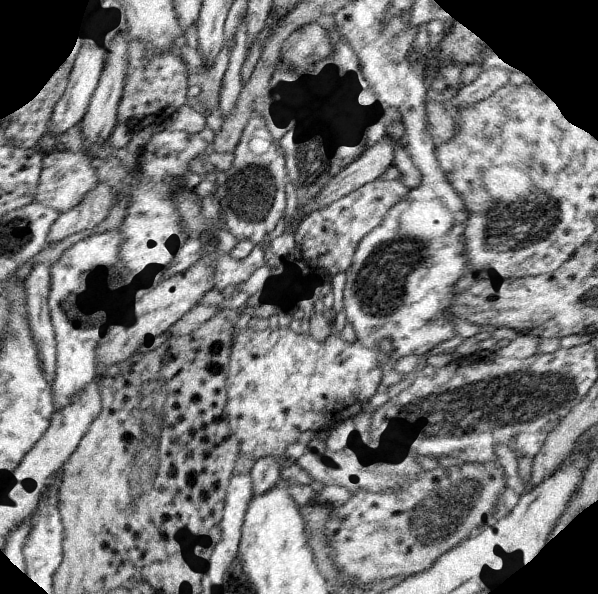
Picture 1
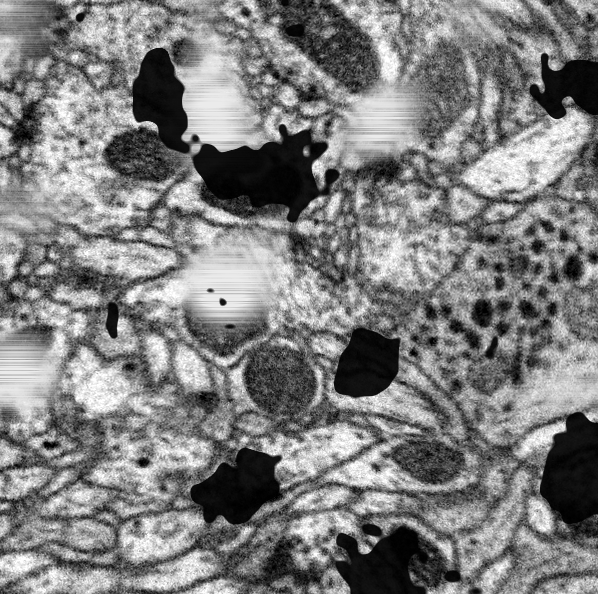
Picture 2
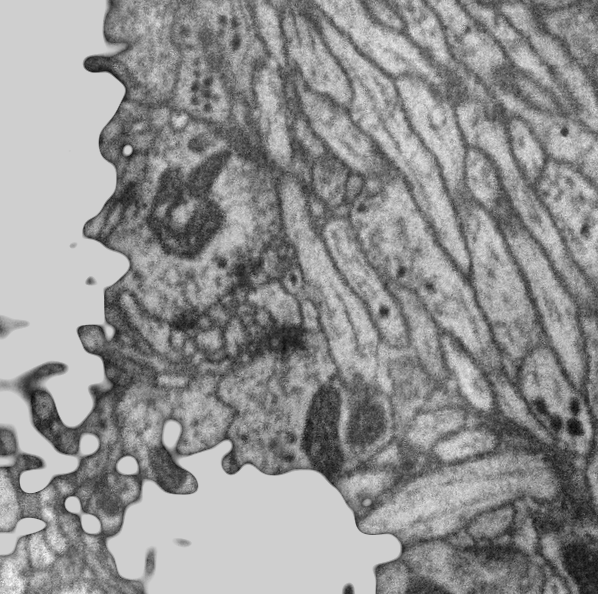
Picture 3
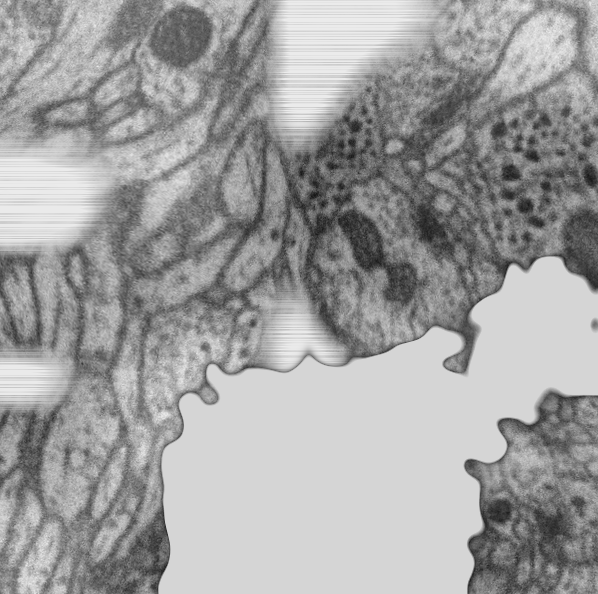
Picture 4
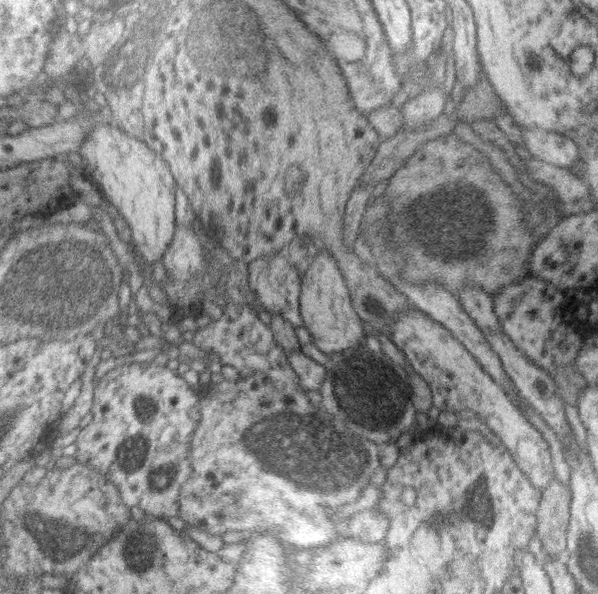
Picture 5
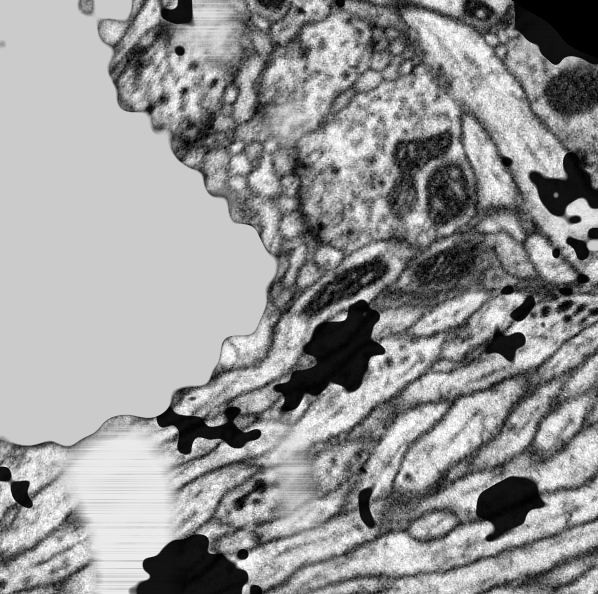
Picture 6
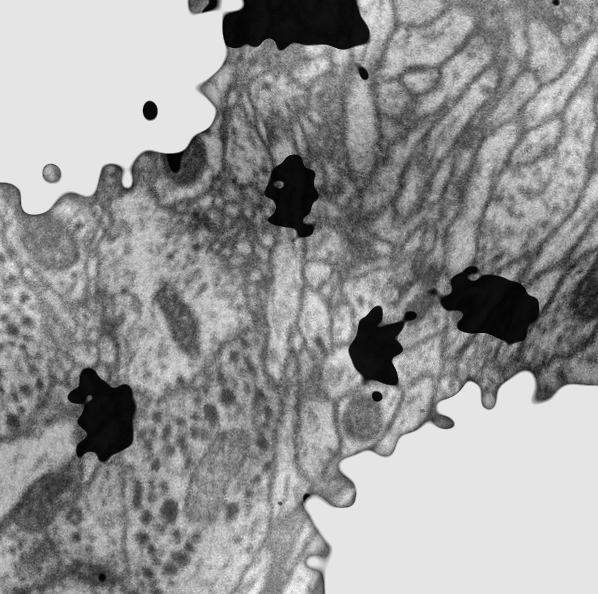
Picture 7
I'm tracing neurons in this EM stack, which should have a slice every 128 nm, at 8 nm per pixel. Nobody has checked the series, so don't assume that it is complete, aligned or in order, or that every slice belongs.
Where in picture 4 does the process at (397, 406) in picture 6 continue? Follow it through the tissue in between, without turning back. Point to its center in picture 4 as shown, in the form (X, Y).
(31, 580)

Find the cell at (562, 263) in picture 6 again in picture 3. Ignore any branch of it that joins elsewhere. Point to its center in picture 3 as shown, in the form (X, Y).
(464, 445)

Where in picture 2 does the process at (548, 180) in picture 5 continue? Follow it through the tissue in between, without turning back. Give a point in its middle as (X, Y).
(476, 548)

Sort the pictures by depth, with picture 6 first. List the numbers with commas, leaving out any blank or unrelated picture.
6, 3, 4, 7, 1, 2, 5

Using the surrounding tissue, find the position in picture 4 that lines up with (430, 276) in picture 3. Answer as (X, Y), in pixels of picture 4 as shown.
(156, 383)

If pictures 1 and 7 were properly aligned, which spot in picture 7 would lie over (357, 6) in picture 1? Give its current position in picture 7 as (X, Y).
(401, 20)

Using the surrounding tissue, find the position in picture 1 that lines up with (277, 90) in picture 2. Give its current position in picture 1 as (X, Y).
(483, 345)

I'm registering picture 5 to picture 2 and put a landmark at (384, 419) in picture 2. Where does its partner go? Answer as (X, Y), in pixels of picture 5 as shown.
(343, 277)

